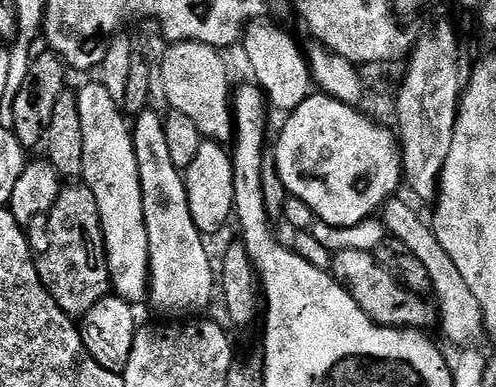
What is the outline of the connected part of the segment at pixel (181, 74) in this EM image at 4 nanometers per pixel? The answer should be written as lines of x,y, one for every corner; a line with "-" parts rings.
180,41
171,44
169,48
162,57
162,77
160,73
160,89
162,85
167,106
180,111
180,115
188,115
205,140
233,142
232,85
230,89
230,77
222,62
223,54
211,45
195,41

